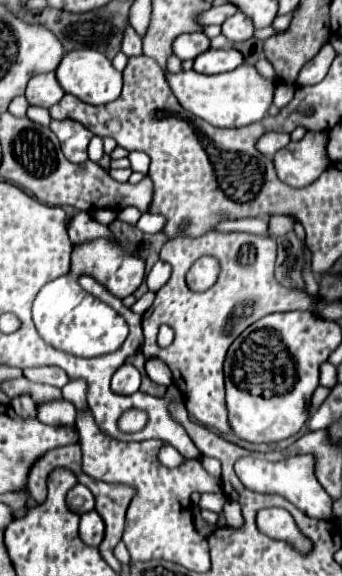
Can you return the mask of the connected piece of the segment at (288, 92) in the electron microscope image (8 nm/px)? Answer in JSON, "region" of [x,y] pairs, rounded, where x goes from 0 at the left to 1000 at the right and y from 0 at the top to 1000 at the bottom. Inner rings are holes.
{"region":[[[819,144],[813,151],[807,151],[807,161],[801,161],[801,182],[813,186],[813,189],[825,189],[825,186],[836,186],[854,172],[860,172],[860,148],[848,148],[848,144]]]}

